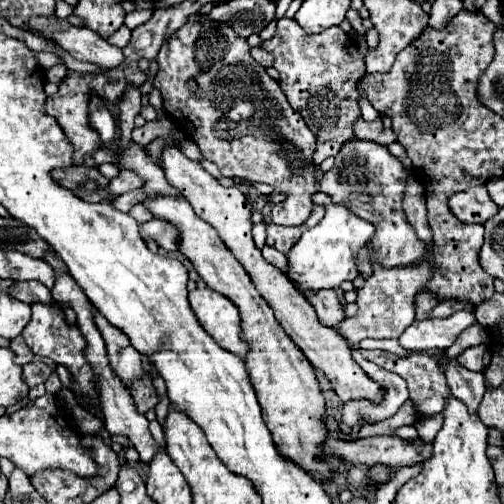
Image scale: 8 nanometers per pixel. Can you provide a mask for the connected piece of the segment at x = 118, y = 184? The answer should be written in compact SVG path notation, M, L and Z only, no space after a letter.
M121 170L121 174L111 180L109 192L115 196L121 196L121 194L135 190L135 188L141 188L141 186L143 186L143 180L137 174L131 174L131 170Z

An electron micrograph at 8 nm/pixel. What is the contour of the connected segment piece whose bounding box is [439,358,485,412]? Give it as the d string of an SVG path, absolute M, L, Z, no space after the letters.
M439 358L439 362L445 366L447 384L449 384L451 392L455 394L455 398L459 398L463 404L469 404L469 410L477 412L477 404L481 402L481 398L485 394L483 374L465 370L461 364L457 364L457 360L445 362L443 358Z

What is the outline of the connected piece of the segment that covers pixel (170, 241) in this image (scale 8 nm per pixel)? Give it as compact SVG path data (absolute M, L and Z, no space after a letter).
M153 218L151 222L141 224L141 236L143 238L155 238L155 242L163 248L163 250L177 250L179 248L179 230L171 226L171 222L167 220L159 220Z

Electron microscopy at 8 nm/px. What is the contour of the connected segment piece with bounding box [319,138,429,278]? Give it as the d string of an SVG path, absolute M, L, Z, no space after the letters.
M351 138L345 142L335 156L335 166L323 174L319 182L319 192L329 194L333 204L345 204L353 214L359 214L365 222L375 222L375 238L359 250L359 274L369 278L373 268L369 264L369 252L377 252L379 264L383 268L395 266L413 266L415 262L427 260L427 244L415 238L415 230L407 218L403 218L403 186L413 172L407 170L389 150L387 146L375 144L371 140Z

